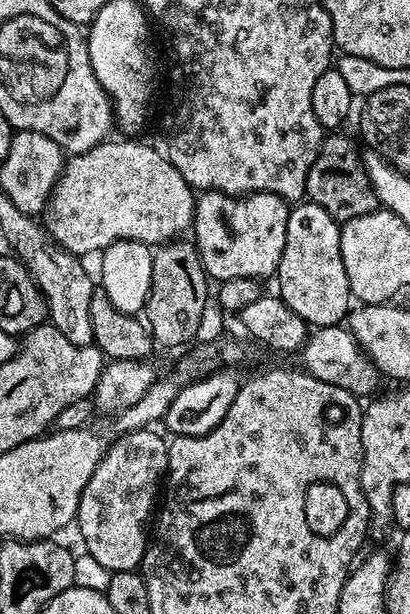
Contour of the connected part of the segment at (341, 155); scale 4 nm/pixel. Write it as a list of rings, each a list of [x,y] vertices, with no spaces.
[[[335,131],[324,136],[317,159],[313,167],[309,167],[306,192],[310,204],[319,205],[329,211],[331,218],[340,223],[352,221],[361,215],[369,215],[380,208],[379,197],[371,185],[361,153],[359,157],[360,146],[355,146],[349,138],[342,137],[341,134],[342,132]]]

